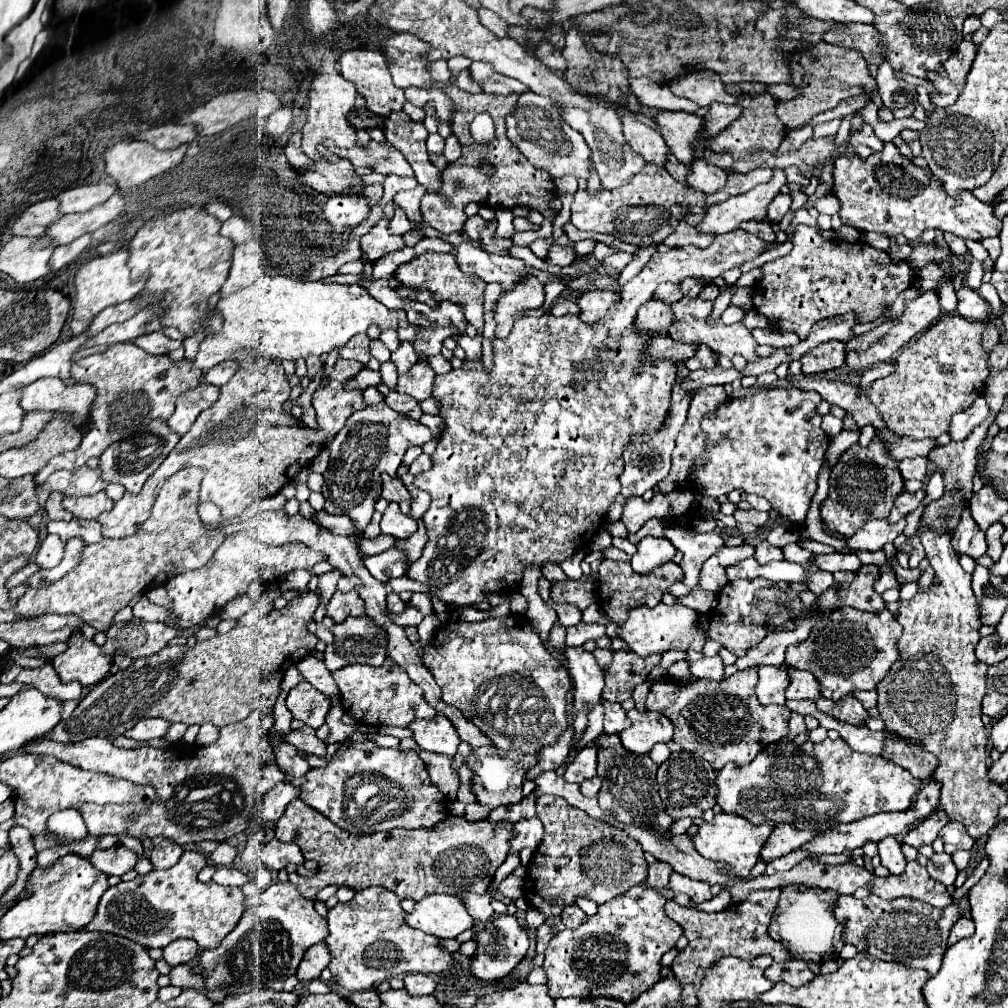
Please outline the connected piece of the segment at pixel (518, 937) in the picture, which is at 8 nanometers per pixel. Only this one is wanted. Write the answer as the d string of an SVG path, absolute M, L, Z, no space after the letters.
M499 914L495 922L487 920L483 930L475 934L475 942L477 942L477 950L471 960L471 976L487 984L509 976L511 970L527 956L527 950L529 950L529 938L525 928L521 928L517 918L509 914Z

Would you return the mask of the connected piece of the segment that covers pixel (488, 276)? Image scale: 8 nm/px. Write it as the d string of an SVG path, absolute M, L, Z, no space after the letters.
M461 242L455 248L455 260L465 274L477 274L485 282L499 282L505 290L511 290L511 286L515 286L515 282L523 278L523 270L531 270L543 284L555 278L553 274L535 270L513 256L499 258L495 254L483 254L483 250L473 246L471 242Z

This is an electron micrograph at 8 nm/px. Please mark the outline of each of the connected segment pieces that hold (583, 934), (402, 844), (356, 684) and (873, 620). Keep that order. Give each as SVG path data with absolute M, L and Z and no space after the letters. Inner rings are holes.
M637 884L627 890L627 894L613 898L599 906L599 912L591 918L587 918L577 930L563 930L559 932L549 948L545 950L545 962L543 968L549 976L549 994L551 998L617 998L625 1004L633 1002L639 994L649 990L653 984L659 982L659 960L661 956L673 948L677 938L683 934L681 926L673 922L665 914L665 896L657 892L655 888L649 888L645 884Z
M299 798L287 806L275 824L277 840L295 842L305 858L315 858L319 862L317 878L289 876L289 882L303 898L309 900L313 900L315 894L329 884L349 886L357 892L369 886L383 886L393 890L399 898L409 898L415 902L439 892L485 894L487 882L503 864L513 836L515 826L511 822L507 822L507 826L497 826L489 820L469 822L457 816L447 816L433 828L395 828L389 832L355 836L335 826L329 818Z
M391 658L379 668L373 666L345 666L333 672L333 678L341 690L341 706L359 724L367 728L381 726L401 726L407 728L409 722L417 718L433 718L437 712L423 698L423 690L407 676L407 672Z
M845 606L843 610L823 616L821 622L811 628L807 640L789 646L785 664L797 670L809 670L819 682L821 696L839 702L843 694L877 688L891 664L897 660L899 638L901 624L889 610L863 612Z

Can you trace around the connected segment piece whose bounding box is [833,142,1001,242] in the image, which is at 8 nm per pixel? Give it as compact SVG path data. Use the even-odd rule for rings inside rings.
M891 142L885 144L885 150L867 158L867 162L859 162L859 158L839 158L833 168L833 194L841 204L841 222L859 232L905 236L909 242L919 240L919 236L929 228L939 228L943 232L953 232L971 240L999 234L1001 220L993 216L991 204L979 202L967 190L961 190L957 198L950 198L941 182L923 182L927 182L925 170L915 166L909 158L901 156Z

